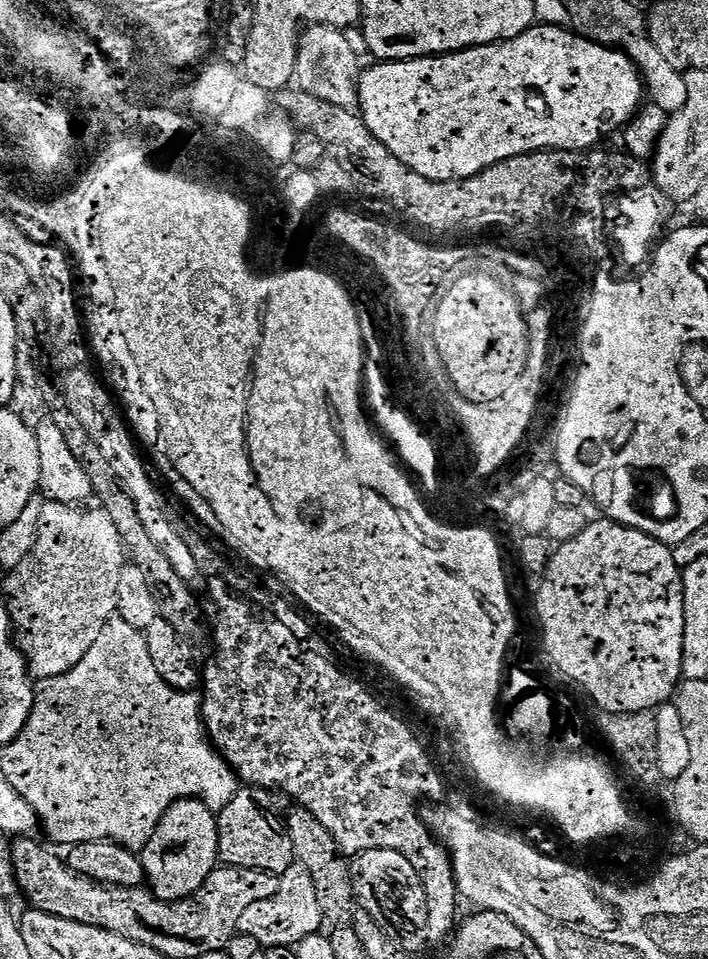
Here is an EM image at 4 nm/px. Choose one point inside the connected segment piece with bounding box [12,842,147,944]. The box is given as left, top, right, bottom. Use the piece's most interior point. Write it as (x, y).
(48, 885)

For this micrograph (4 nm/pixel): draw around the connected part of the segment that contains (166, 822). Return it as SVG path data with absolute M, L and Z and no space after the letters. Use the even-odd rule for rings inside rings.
M196 798L178 801L166 810L154 834L144 843L139 858L153 896L161 897L162 888L166 888L164 896L167 901L184 900L193 896L204 885L208 875L216 871L220 854L216 816L202 803Z

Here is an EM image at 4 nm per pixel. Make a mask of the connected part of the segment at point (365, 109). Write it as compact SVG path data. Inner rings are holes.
M519 34L513 35L509 39L503 39L499 43L478 45L473 48L467 48L461 52L451 52L448 55L422 56L416 59L399 59L391 62L373 63L373 68L366 67L358 81L358 112L362 117L368 131L372 133L379 144L384 145L399 160L405 169L412 171L414 174L421 175L423 179L430 180L462 180L476 176L479 172L494 166L503 160L514 158L516 155L524 155L527 152L547 152L549 149L560 149L562 151L588 150L590 134L588 128L582 126L570 126L566 124L568 120L556 114L550 114L550 108L540 108L540 104L534 102L534 96L530 100L530 72L524 70L524 60L522 60L522 46L524 40Z

